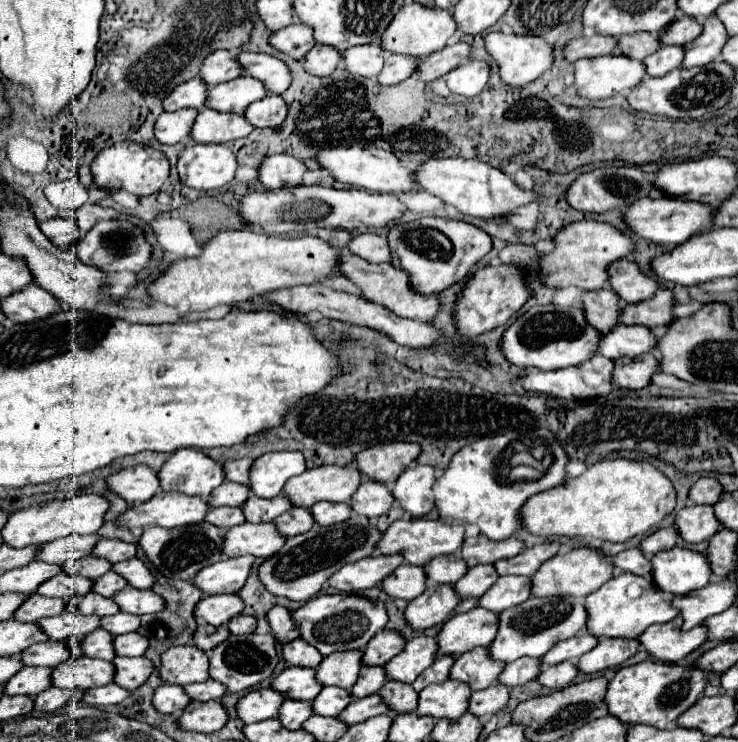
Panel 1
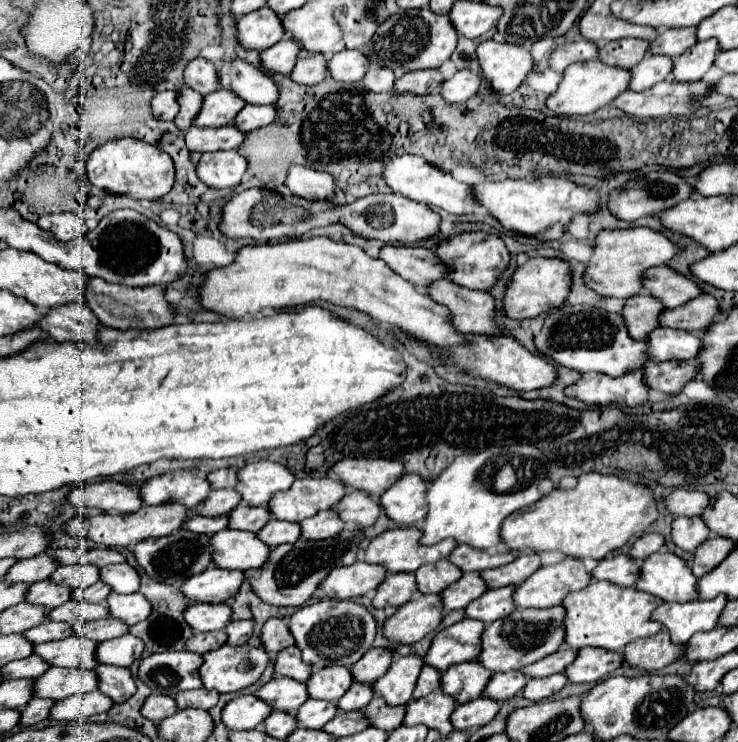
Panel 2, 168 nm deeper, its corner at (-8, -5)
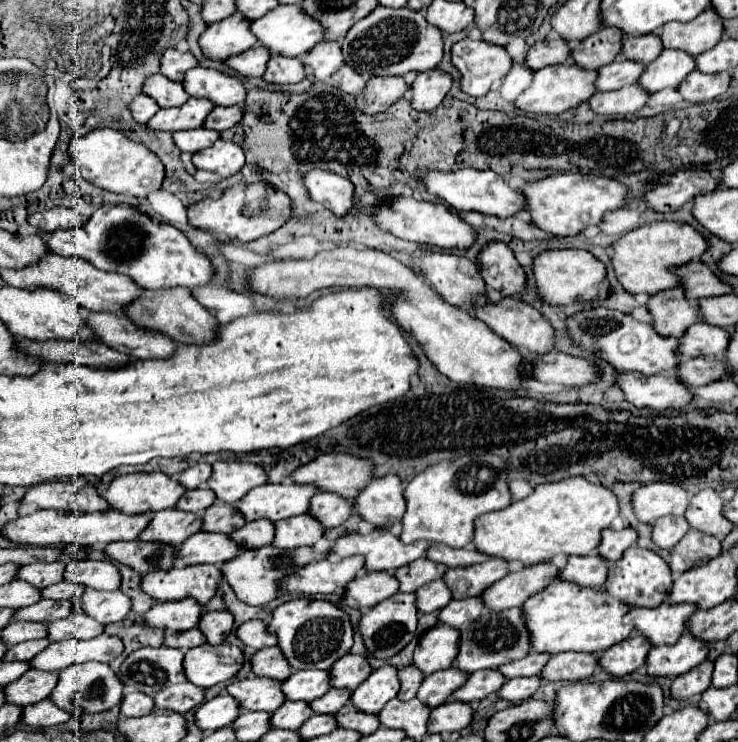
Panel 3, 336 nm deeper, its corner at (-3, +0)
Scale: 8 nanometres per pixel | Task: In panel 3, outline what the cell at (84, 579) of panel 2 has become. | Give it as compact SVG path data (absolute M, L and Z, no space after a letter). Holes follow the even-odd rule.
M55 561L55 563L33 563L33 565L23 565L17 573L17 579L25 579L27 583L35 585L37 589L45 589L53 583L59 583L63 579L65 571L65 561Z

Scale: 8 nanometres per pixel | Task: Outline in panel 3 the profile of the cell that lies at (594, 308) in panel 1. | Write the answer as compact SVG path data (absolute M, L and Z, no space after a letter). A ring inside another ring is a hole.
M681 287L651 295L647 301L647 309L653 317L653 329L659 335L681 337L683 331L699 319L697 307L693 307L685 299Z

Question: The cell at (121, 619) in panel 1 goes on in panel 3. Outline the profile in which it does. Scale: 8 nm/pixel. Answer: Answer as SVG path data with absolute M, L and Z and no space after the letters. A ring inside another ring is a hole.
M73 613L67 619L53 621L49 625L49 639L51 641L61 641L61 639L91 639L97 637L105 631L105 625L97 623L89 615L83 613Z

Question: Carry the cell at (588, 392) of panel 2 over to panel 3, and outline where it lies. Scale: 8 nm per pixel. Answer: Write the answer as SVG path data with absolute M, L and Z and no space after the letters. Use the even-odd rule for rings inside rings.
M619 373L615 385L623 391L625 401L639 409L683 409L691 401L691 389L679 383L673 375L639 375Z

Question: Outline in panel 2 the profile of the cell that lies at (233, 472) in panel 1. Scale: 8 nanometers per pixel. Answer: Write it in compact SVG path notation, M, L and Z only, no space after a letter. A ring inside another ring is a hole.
M220 468L206 476L212 488L234 488L236 486L236 468Z

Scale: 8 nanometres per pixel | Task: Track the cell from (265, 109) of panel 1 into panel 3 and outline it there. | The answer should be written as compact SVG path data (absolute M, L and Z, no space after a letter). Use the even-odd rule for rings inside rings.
M231 105L231 107L215 107L211 115L205 121L205 127L215 129L215 131L225 131L235 127L243 119L243 107L241 105Z

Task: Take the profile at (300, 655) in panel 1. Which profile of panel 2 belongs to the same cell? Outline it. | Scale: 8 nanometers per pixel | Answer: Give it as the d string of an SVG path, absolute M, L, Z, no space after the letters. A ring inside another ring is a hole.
M288 646L278 654L276 664L274 664L274 672L278 676L288 676L288 678L298 680L298 682L306 682L308 676L312 674L308 664L304 664L300 660L300 650L296 646Z

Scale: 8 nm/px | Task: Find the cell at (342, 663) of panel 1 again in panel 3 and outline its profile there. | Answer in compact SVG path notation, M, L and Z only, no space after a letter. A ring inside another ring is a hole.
M303 669L283 681L283 693L291 701L311 703L323 697L329 689L331 689L331 677L327 675L327 671L319 669Z

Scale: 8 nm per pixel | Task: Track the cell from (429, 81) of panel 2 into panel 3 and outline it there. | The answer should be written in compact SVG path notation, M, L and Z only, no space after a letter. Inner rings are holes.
M371 77L367 89L357 95L357 107L369 115L387 111L409 91L409 83L403 77Z

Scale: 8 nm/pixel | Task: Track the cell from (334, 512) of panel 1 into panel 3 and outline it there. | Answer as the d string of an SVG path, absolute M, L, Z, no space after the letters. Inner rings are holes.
M297 515L291 519L283 519L275 523L275 541L273 545L279 549L297 549L303 545L315 545L321 537L325 527L315 521L313 515Z

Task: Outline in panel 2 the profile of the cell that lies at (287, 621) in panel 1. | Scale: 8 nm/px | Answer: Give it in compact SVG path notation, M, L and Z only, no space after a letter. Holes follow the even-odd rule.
M272 618L262 626L260 632L262 638L262 646L270 656L276 656L282 648L288 648L294 644L292 634L288 632L288 624L280 618Z

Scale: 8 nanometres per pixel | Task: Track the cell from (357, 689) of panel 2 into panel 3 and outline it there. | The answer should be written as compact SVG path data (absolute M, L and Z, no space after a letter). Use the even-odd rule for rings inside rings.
M333 687L327 695L323 695L323 697L315 699L315 701L311 703L311 707L313 707L313 711L315 711L315 713L335 715L335 711L339 711L339 709L341 709L349 699L351 699L351 691Z

